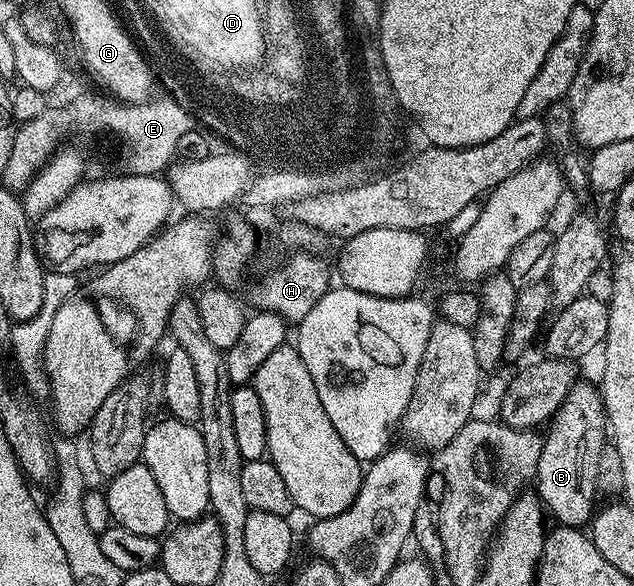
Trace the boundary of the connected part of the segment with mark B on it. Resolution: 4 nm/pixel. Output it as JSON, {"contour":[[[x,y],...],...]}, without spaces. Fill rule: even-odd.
{"contour":[[[577,381],[552,416],[547,431],[543,436],[542,457],[538,459],[535,494],[543,503],[545,512],[556,518],[557,524],[583,528],[597,506],[596,478],[604,459],[604,438],[607,440],[610,435],[599,386],[595,382]]]}

